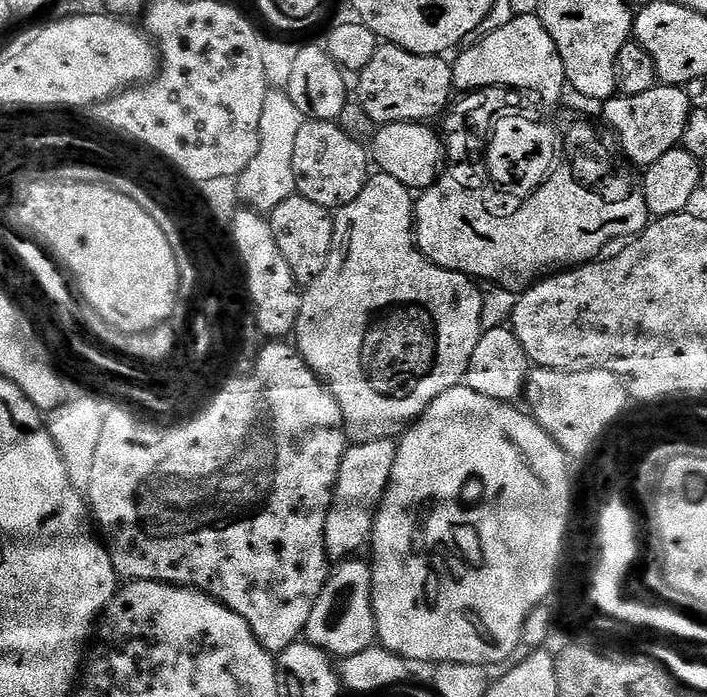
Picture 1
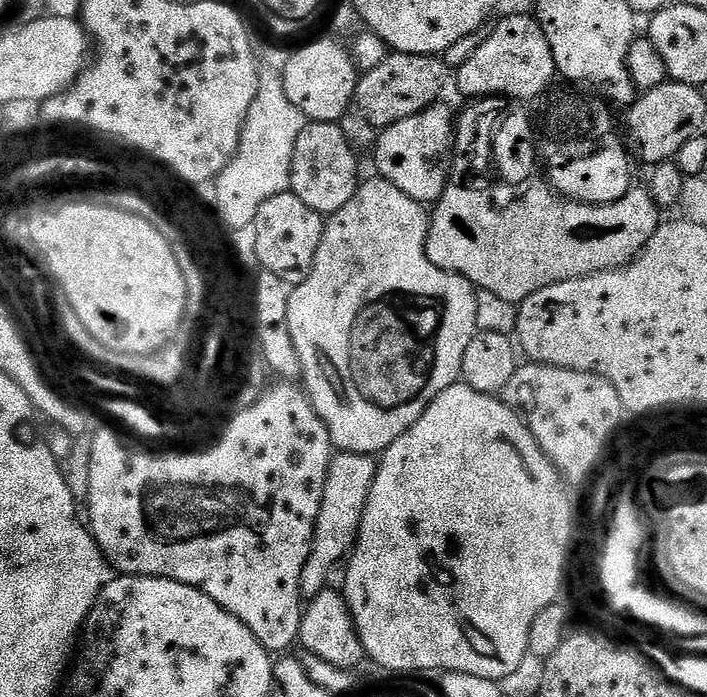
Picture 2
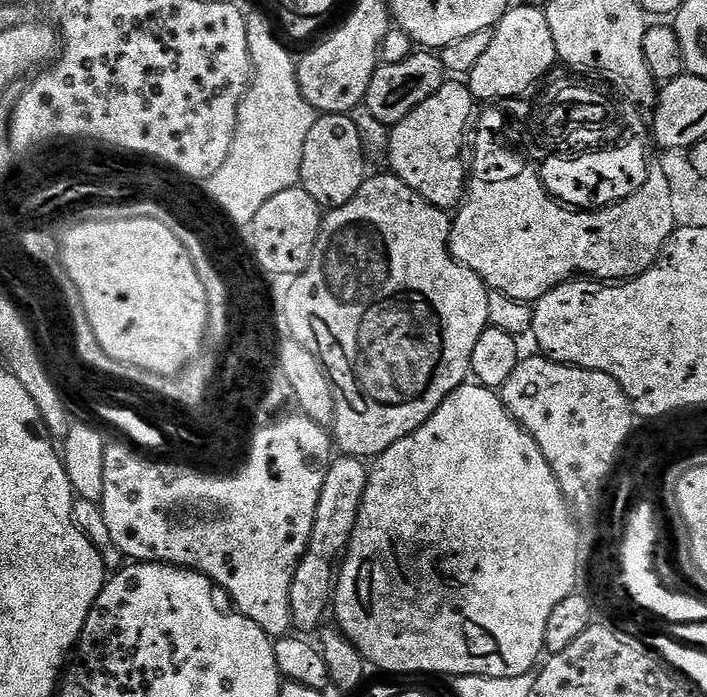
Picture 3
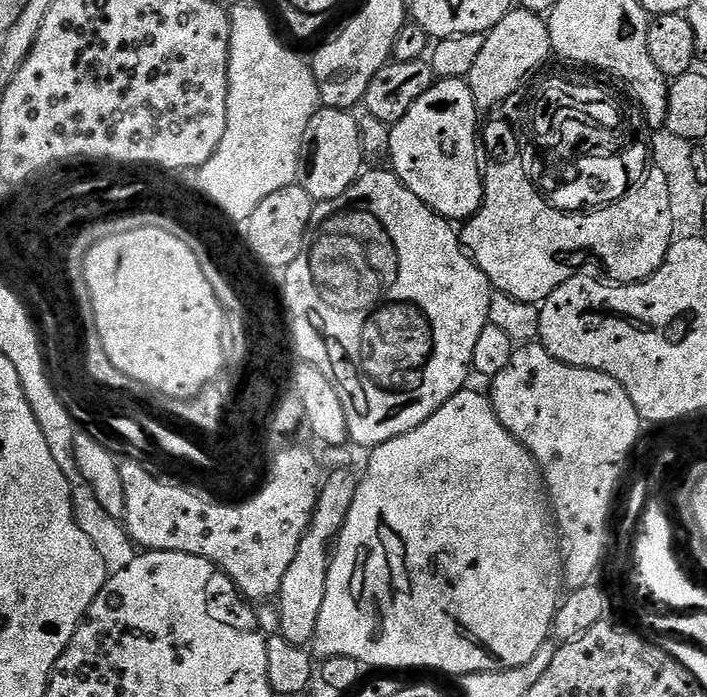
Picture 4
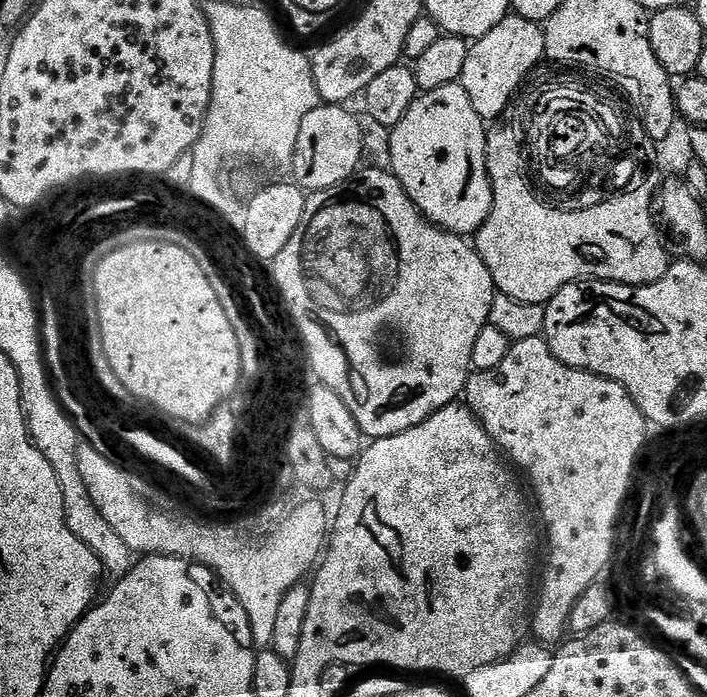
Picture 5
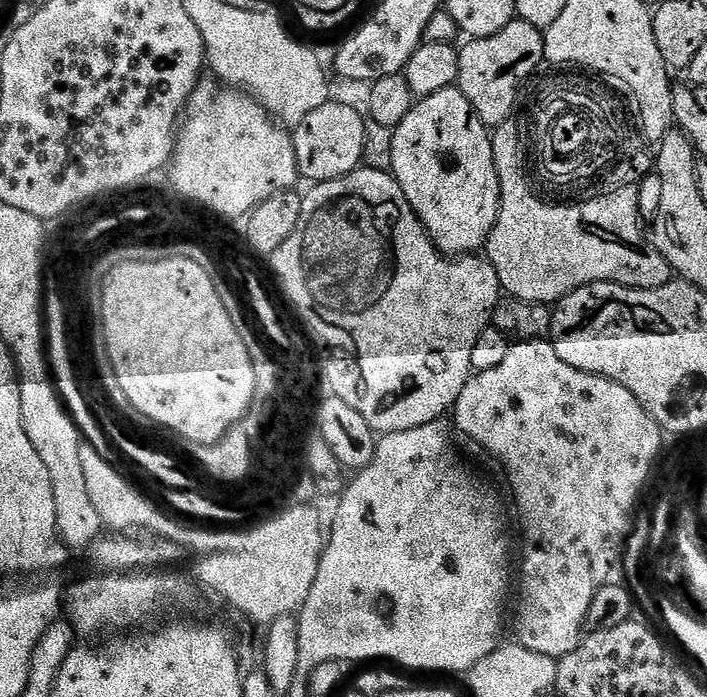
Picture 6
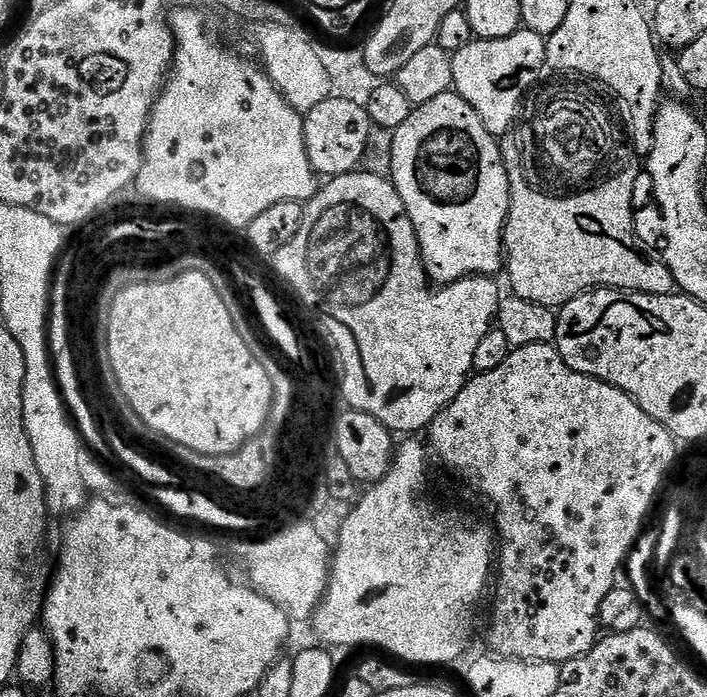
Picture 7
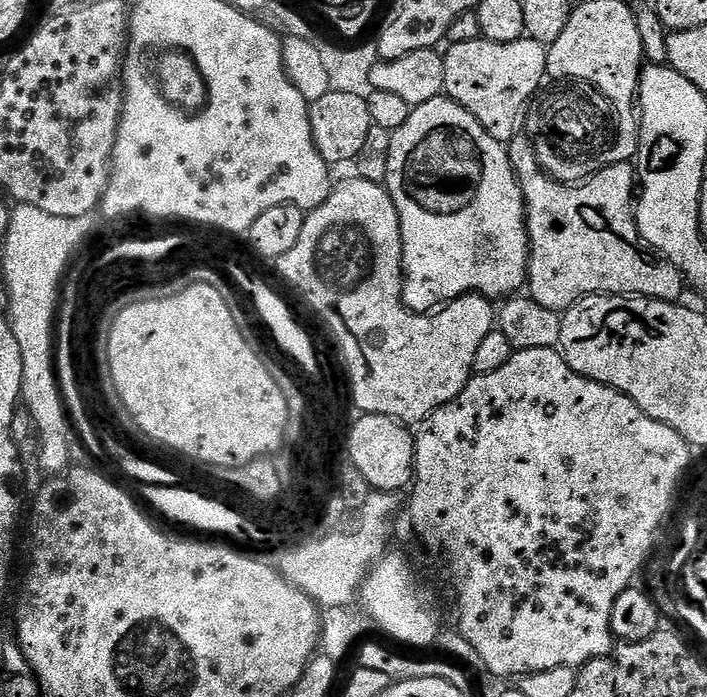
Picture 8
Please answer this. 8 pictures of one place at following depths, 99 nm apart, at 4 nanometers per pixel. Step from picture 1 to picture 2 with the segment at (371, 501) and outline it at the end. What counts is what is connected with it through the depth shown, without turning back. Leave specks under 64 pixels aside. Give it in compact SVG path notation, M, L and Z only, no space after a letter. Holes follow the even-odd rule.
M337 451L332 458L332 465L326 478L326 490L322 498L322 510L316 523L316 537L312 543L312 554L302 578L305 597L317 596L329 587L328 575L332 564L343 561L355 549L356 538L360 534L362 514L368 505L370 490L376 481L378 460L376 456Z

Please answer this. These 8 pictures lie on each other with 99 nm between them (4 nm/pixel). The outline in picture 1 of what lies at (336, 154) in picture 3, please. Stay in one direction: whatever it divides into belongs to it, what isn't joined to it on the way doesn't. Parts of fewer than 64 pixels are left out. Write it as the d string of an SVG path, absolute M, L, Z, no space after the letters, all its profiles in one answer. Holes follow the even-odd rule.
M305 119L298 138L294 141L294 178L297 193L310 202L329 210L338 210L358 194L362 194L364 183L370 175L370 152L365 145L354 142L350 134L340 129L339 123L331 120Z

